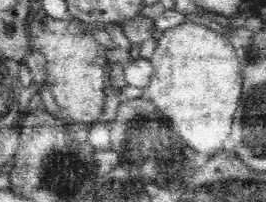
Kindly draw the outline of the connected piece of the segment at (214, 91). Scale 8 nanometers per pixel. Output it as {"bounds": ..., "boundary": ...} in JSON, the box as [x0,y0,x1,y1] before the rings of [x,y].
{"bounds":[146,20,244,154],"boundary":[[[187,20],[162,32],[150,61],[154,66],[154,74],[146,87],[149,100],[169,119],[174,132],[197,152],[216,154],[228,147],[230,142],[227,136],[231,134],[231,124],[242,96],[244,82],[242,57],[231,45],[228,37],[205,25]]]}

